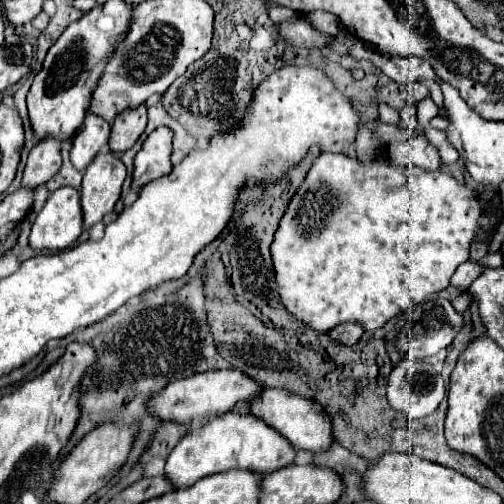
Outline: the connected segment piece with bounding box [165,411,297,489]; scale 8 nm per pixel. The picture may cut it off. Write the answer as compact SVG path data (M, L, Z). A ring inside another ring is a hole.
M229 411L211 419L197 431L185 435L167 457L165 475L181 489L193 485L207 475L237 467L271 473L275 469L291 465L295 461L295 455L297 451L291 449L291 445L287 445L287 441L283 441L283 437L279 437L279 433L271 429L271 425L263 425L263 421L259 421L259 417L251 417L251 413L241 415L237 411Z

